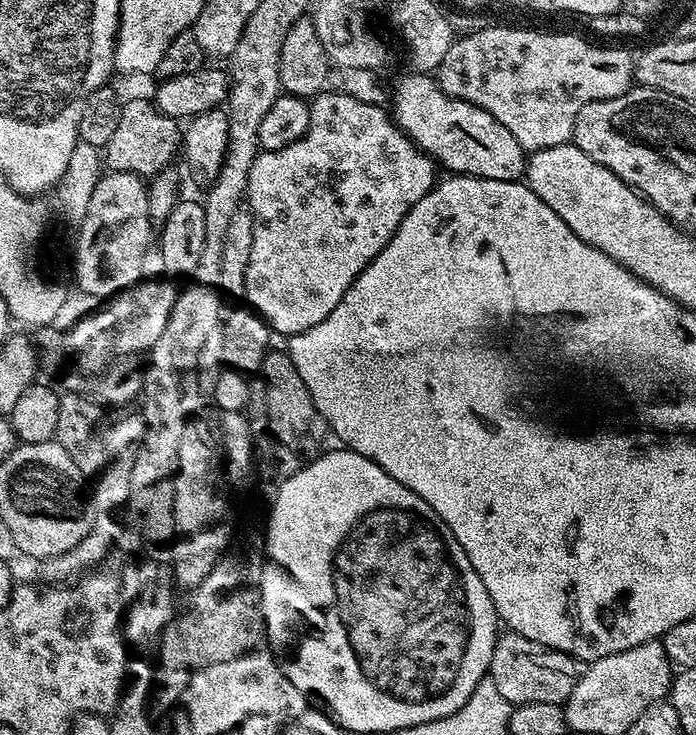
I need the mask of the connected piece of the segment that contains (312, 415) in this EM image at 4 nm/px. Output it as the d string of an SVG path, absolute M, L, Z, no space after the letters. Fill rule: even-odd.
M269 351L250 383L252 393L246 409L246 419L248 430L252 434L255 467L262 467L266 454L290 454L296 462L294 470L298 470L298 466L305 467L312 463L321 455L325 447L324 435L327 437L330 429L322 414L318 414L318 406L314 406L314 398L310 398L310 390L306 390L306 382L302 382L287 351Z

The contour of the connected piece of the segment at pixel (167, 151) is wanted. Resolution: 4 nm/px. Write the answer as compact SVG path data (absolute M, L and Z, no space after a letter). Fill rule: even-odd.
M151 99L148 100L127 100L120 105L120 117L118 126L114 129L114 134L110 142L102 149L102 160L113 172L133 172L145 178L151 178L163 168L169 167L173 163L172 155L177 155L182 144L182 128L177 117L162 114L156 108Z

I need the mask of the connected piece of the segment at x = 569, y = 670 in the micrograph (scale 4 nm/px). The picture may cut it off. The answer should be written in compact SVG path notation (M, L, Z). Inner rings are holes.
M504 630L496 637L488 670L502 698L514 706L534 702L563 705L570 698L574 686L578 686L582 664L575 656L542 646L517 632Z

